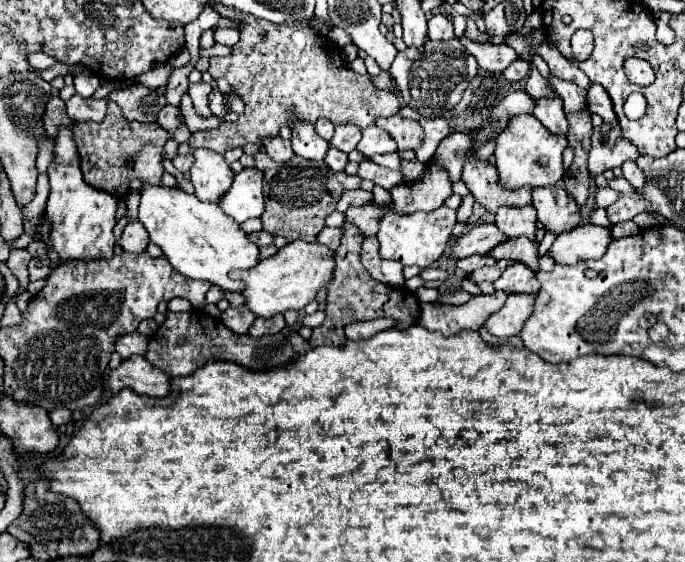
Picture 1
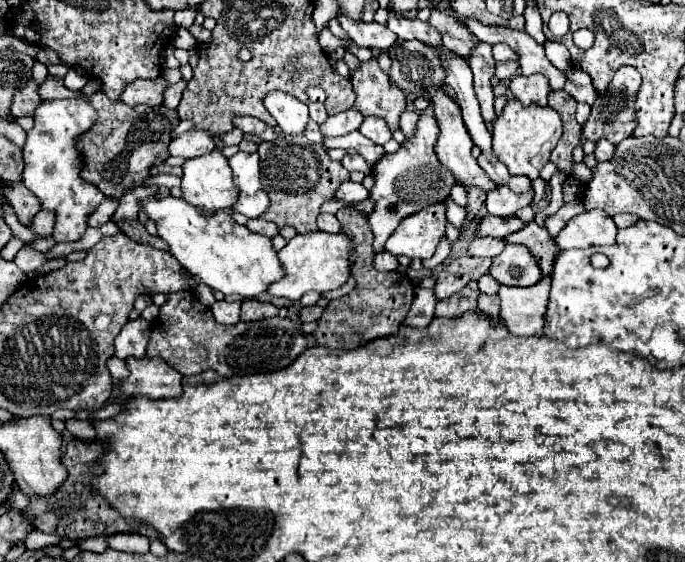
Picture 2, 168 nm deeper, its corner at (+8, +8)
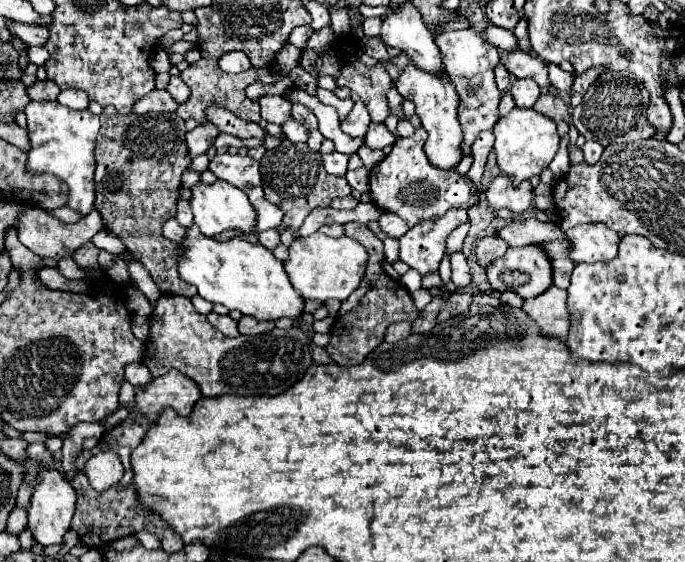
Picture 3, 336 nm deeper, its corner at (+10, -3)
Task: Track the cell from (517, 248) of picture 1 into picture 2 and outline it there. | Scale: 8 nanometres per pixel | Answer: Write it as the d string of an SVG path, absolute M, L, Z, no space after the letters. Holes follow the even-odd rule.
M530 222L522 230L510 234L504 242L508 242L508 244L524 244L526 248L530 248L530 252L538 260L542 272L546 276L552 274L554 260L556 260L560 248L556 246L554 238L550 236L550 232L544 226L538 226L536 222Z

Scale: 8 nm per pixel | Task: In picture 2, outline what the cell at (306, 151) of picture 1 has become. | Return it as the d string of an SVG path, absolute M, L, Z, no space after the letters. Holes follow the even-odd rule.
M270 92L264 98L266 110L274 116L284 134L304 134L308 122L308 106L286 92Z

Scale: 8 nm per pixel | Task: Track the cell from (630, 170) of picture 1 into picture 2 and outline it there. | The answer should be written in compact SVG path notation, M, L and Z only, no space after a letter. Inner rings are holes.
M598 140L594 146L596 146L594 148L594 156L596 156L598 162L610 160L610 156L614 154L614 144L610 144L608 140Z

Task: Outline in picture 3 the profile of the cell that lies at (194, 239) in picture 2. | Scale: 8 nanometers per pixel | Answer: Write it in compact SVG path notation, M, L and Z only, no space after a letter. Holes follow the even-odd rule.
M190 225L182 243L178 243L178 273L184 281L198 289L200 297L210 303L220 303L230 311L238 309L242 315L252 315L256 319L294 319L302 313L304 301L288 281L282 261L278 261L270 249L258 243L248 243L240 237L218 241L214 237L200 235L200 229L196 225Z

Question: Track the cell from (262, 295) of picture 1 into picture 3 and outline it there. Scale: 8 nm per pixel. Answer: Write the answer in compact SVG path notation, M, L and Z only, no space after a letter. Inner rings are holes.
M312 233L308 237L292 241L290 257L284 263L284 269L290 275L292 287L302 295L304 301L316 299L324 303L328 299L338 299L338 301L348 299L348 295L360 285L364 277L366 261L368 261L368 253L358 241L346 235L332 239L322 233Z

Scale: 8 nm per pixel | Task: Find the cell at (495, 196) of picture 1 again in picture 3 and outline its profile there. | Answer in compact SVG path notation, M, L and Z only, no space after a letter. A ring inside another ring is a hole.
M408 65L398 81L396 81L396 89L398 93L412 101L416 105L416 113L422 121L422 127L428 131L428 141L424 145L424 151L428 155L428 161L438 167L438 169L446 169L446 171L454 171L456 165L462 159L462 151L460 151L460 143L462 143L462 129L460 129L460 121L456 121L456 111L458 111L458 95L452 87L452 83L448 83L448 77L436 77L430 75L414 65Z

